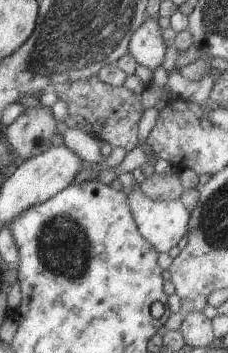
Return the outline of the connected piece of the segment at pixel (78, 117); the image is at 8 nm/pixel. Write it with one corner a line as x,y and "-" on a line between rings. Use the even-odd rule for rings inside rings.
96,75
72,83
54,84
49,90
66,103
68,112
63,123
67,128
94,134
100,142
107,143
112,149
122,147
128,152
137,146
137,124
144,111
140,95
126,90
123,86
112,87
103,84

